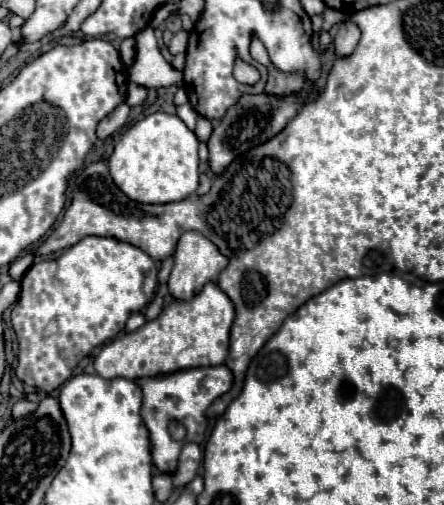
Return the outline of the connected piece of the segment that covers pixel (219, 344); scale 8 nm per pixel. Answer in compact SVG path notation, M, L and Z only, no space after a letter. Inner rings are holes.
M216 283L204 289L190 301L172 301L158 319L144 323L140 329L126 333L108 343L94 361L96 373L104 379L124 377L160 377L192 367L222 365L230 345L230 325L234 321L234 305Z

